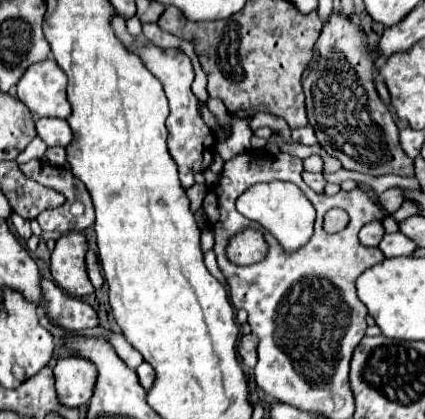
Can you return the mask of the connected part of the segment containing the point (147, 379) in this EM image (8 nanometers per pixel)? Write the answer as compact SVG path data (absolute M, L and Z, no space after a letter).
M142 363L136 371L138 371L138 377L140 377L142 387L144 389L150 389L154 385L154 369L148 363Z

